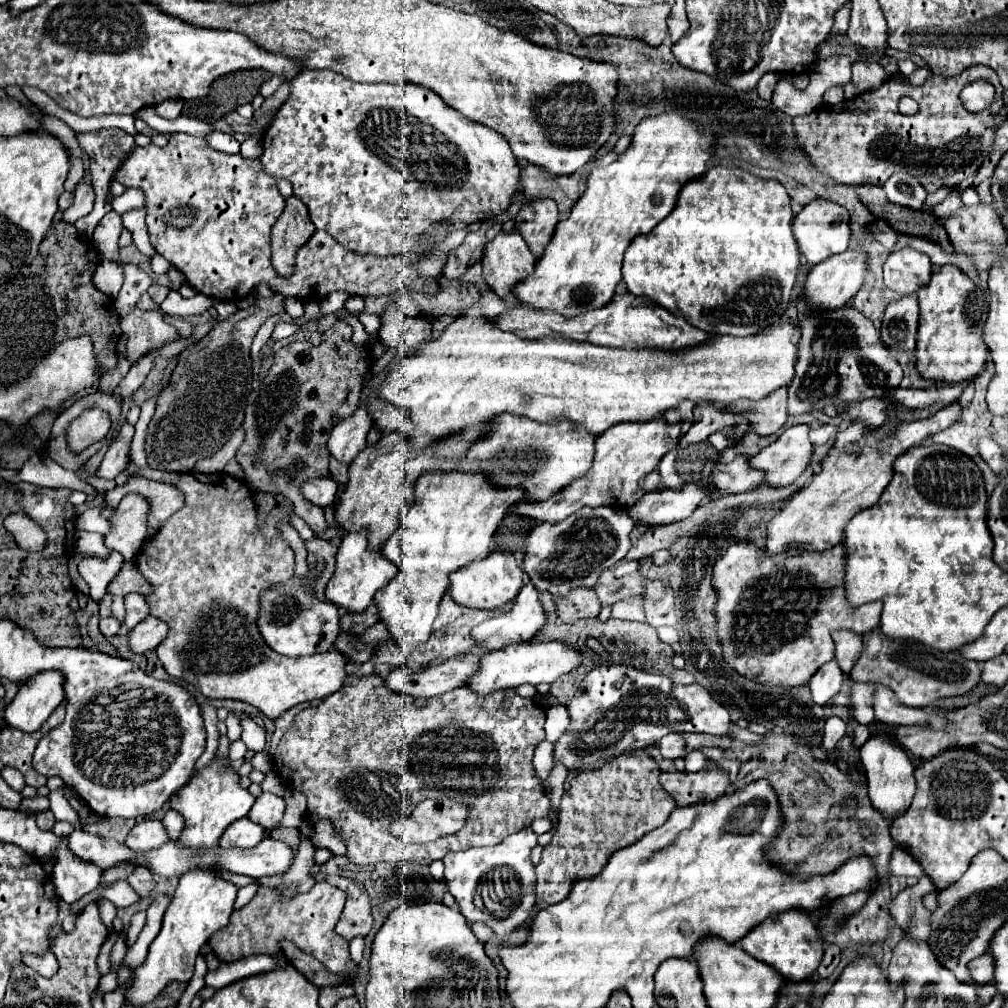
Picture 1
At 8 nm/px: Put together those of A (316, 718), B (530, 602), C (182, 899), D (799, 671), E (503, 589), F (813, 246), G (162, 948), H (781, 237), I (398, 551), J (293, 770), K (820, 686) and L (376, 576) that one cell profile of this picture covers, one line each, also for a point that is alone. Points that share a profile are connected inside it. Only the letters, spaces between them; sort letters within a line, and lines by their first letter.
A J
B
C G
D
E
F
H
I
K
L

